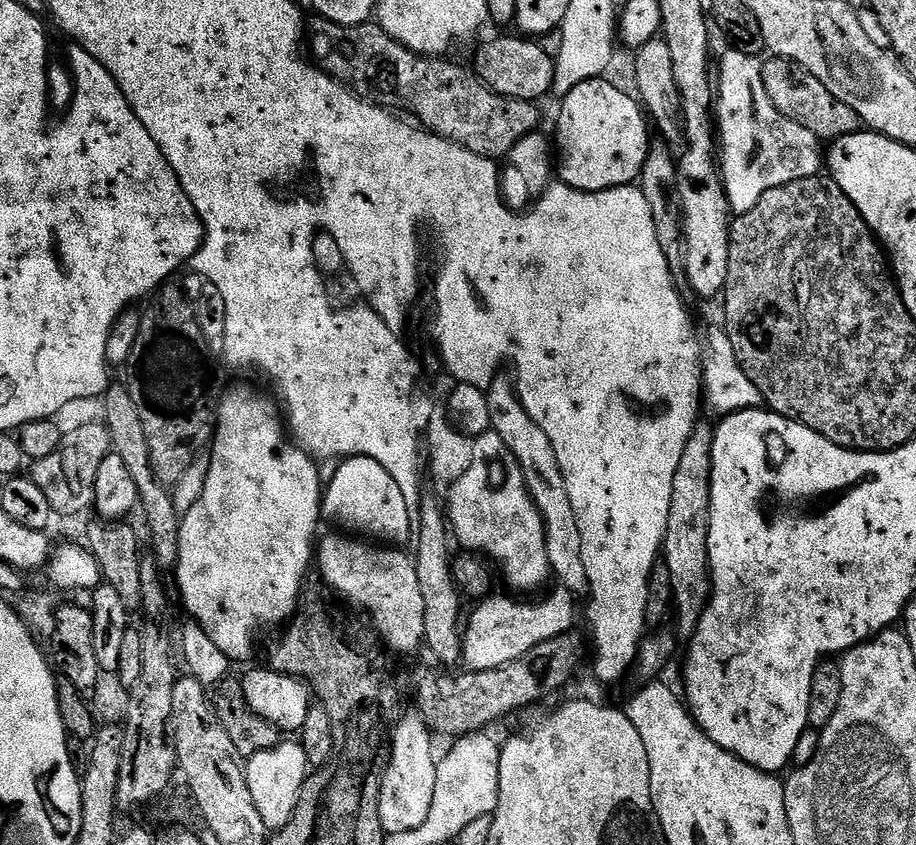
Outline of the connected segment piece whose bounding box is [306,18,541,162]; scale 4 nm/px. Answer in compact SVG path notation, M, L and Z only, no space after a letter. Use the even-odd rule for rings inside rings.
M316 18L307 25L306 28L306 44L307 47L312 47L310 56L319 67L323 68L329 76L349 85L353 92L363 94L368 98L380 98L376 96L384 96L383 103L388 106L395 106L397 109L405 108L408 112L413 112L417 116L419 123L423 125L427 131L434 133L436 136L441 136L447 140L453 140L458 146L462 146L466 150L470 150L479 156L485 156L487 160L494 160L497 162L503 161L509 154L510 150L514 150L514 146L518 146L518 142L522 142L522 138L526 138L526 134L537 131L540 125L540 112L535 103L530 100L519 100L518 98L506 98L502 94L498 94L494 90L490 90L485 84L480 81L480 77L476 75L475 71L463 68L460 64L451 64L451 59L448 58L433 58L430 56L417 56L416 53L410 51L406 46L402 46L394 38L390 38L390 34L386 34L386 30L380 28L379 23L369 22L367 24L356 24L352 28L348 28L345 24L335 24L323 18Z

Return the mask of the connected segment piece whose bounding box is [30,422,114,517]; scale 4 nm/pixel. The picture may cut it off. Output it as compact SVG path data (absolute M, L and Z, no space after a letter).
M103 423L84 424L73 432L69 431L60 443L60 448L54 450L50 458L42 458L31 465L30 479L38 485L42 494L46 494L46 499L50 501L52 511L57 517L76 516L93 507L98 469L113 448L111 434Z

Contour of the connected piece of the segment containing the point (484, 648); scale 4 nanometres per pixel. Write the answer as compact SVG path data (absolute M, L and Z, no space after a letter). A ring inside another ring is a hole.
M556 586L545 600L537 604L527 604L527 599L512 598L510 600L499 594L485 598L475 605L472 617L467 617L466 627L462 632L464 655L462 664L467 671L482 672L494 670L498 666L506 666L522 654L534 650L542 642L560 636L564 632L573 631L576 620L576 604L573 593Z

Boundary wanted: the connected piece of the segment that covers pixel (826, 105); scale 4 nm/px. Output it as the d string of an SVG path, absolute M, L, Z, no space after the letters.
M772 56L764 60L764 81L766 82L766 92L770 94L770 100L774 106L790 122L798 122L798 126L806 126L810 134L814 134L821 142L831 142L841 140L843 136L849 136L861 131L862 125L858 114L846 106L846 102L838 102L814 74L810 74L801 64L796 64L793 60L787 60L781 56Z

